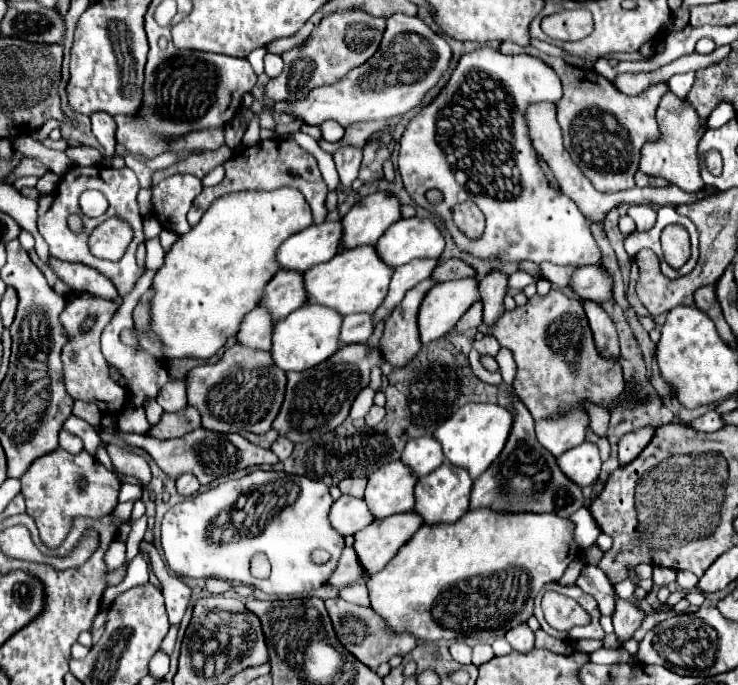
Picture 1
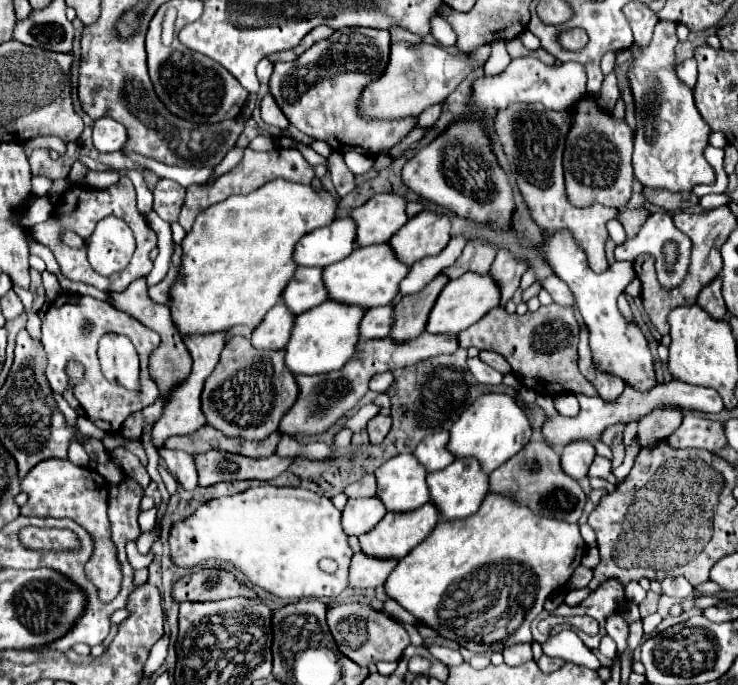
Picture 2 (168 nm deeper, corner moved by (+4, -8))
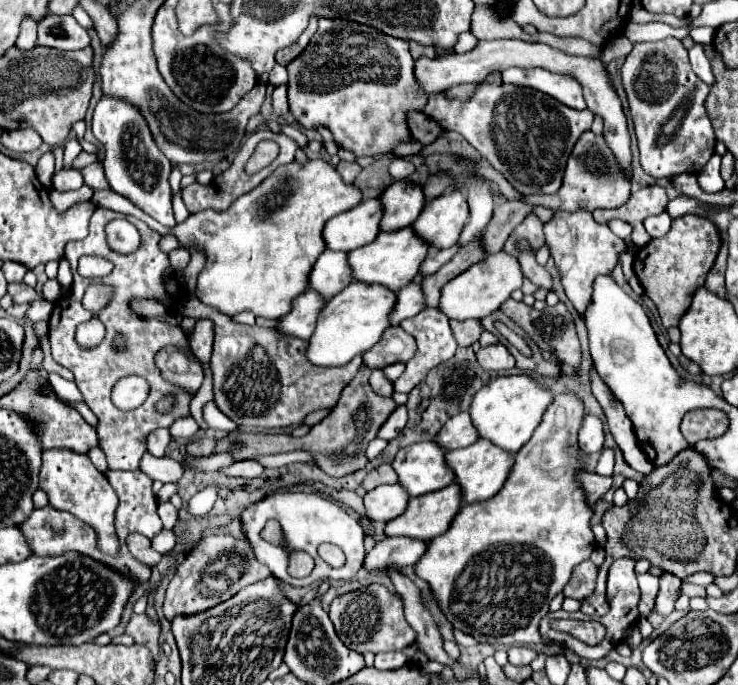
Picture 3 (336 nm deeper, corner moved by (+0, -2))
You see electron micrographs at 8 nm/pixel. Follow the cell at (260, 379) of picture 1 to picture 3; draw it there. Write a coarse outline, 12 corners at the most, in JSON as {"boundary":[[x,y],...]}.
{"boundary":[[214,322],[214,402],[242,430],[332,408],[362,364],[322,368],[306,340]]}

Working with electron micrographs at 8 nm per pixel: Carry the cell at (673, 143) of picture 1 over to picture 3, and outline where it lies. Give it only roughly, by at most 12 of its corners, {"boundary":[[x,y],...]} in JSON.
{"boundary":[[678,38],[638,42],[620,72],[654,178],[714,154],[710,88]]}

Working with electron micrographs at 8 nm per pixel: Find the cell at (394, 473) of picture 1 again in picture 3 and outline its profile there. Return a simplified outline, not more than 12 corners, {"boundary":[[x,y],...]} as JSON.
{"boundary":[[436,442],[402,448],[392,466],[410,496],[454,482]]}

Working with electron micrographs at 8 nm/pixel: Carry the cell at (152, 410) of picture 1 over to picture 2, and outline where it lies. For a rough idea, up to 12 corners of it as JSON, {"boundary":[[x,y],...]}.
{"boundary":[[158,448],[170,474],[184,490],[198,486],[190,454]]}

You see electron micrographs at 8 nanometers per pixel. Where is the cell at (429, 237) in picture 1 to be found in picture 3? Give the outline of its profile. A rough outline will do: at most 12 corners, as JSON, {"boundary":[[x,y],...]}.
{"boundary":[[460,190],[426,202],[412,224],[436,248],[458,242],[468,222]]}

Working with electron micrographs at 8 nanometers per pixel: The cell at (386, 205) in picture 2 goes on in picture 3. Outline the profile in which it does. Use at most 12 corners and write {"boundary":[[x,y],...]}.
{"boundary":[[390,184],[382,230],[412,226],[426,204],[422,184]]}

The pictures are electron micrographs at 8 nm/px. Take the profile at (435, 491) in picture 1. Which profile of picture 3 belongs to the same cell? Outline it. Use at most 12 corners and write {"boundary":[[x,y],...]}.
{"boundary":[[480,438],[450,450],[464,502],[498,494],[514,454]]}

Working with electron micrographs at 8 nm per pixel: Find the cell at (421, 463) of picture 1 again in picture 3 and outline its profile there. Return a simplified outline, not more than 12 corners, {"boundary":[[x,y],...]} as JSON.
{"boundary":[[470,414],[450,418],[434,440],[446,450],[474,444]]}

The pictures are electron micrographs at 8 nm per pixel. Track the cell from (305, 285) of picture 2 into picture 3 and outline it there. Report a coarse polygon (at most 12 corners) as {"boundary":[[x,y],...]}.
{"boundary":[[326,250],[314,264],[310,288],[326,300],[350,278],[348,252]]}

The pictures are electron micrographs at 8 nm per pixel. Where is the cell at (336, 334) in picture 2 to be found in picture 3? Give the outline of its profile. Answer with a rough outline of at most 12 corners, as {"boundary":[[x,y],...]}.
{"boundary":[[348,284],[328,300],[308,360],[342,366],[390,328],[396,294]]}

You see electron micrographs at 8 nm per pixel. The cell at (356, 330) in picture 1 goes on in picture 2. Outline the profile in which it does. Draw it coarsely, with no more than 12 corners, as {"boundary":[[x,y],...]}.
{"boundary":[[392,306],[370,308],[360,322],[360,338],[386,338]]}

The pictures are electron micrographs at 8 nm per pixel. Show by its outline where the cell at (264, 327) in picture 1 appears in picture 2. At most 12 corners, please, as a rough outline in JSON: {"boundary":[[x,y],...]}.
{"boundary":[[284,304],[266,312],[250,342],[258,350],[282,350],[292,312]]}

